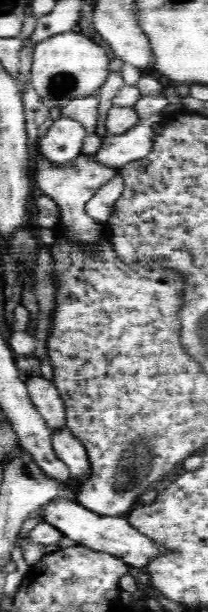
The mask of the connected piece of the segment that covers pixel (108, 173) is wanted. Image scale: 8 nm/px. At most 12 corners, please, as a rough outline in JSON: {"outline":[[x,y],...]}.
{"outline":[[38,149],[30,179],[56,202],[67,235],[92,240],[85,205],[114,176],[97,153],[52,161]]}

